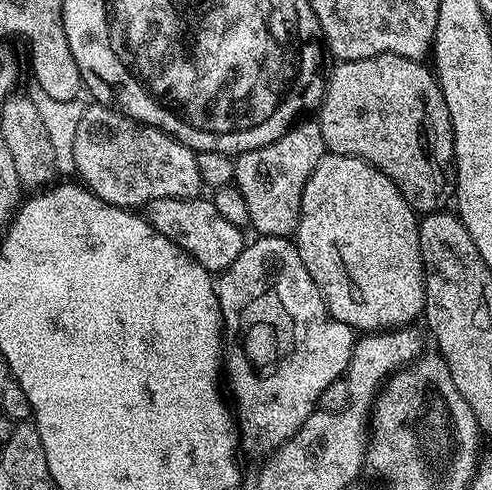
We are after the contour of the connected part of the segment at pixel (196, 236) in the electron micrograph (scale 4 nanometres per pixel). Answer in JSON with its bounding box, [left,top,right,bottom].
[151,197,247,275]

